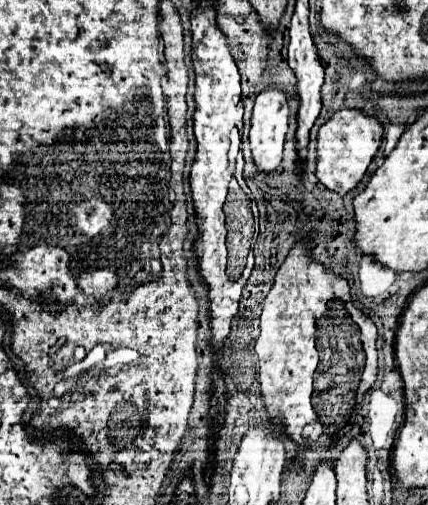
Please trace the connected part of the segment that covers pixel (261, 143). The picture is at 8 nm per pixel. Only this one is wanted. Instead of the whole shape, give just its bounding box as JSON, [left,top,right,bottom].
[250,88,288,174]

